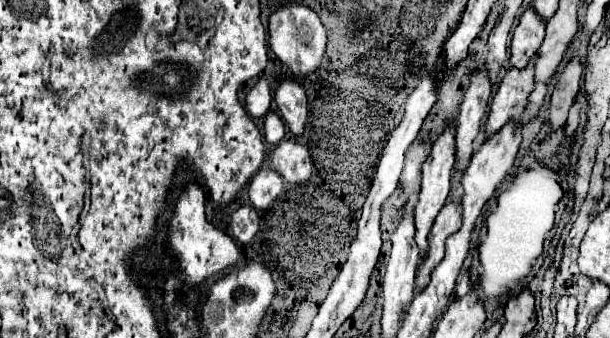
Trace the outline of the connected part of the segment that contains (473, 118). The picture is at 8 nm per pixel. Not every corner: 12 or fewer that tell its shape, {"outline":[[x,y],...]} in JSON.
{"outline":[[472,73],[456,119],[456,173],[474,153],[492,83]]}

